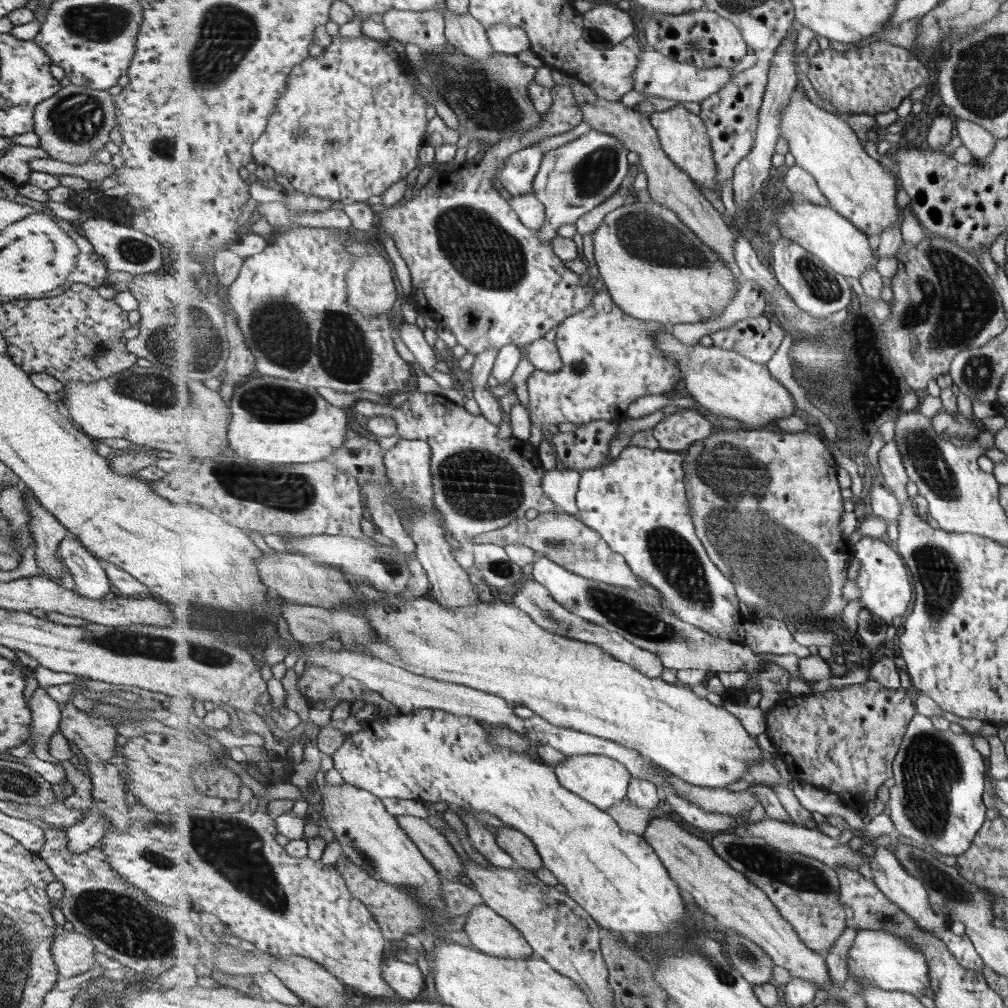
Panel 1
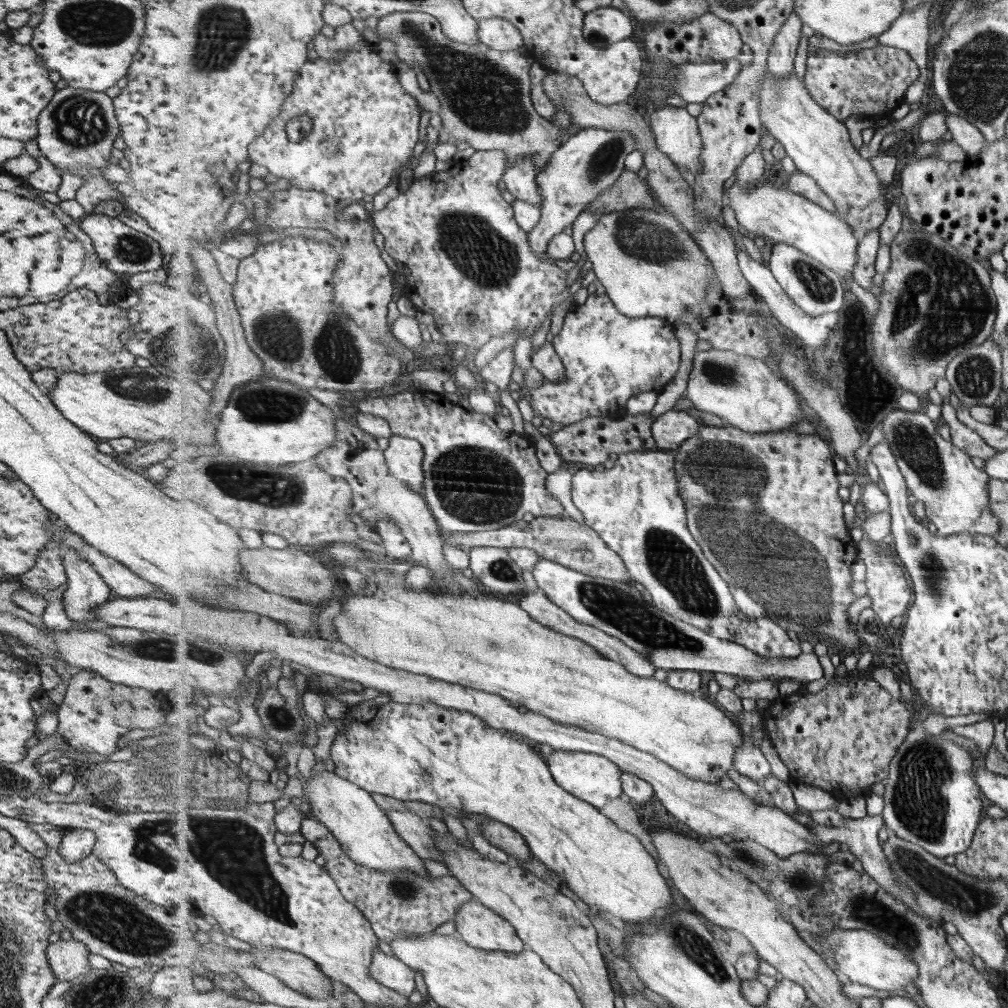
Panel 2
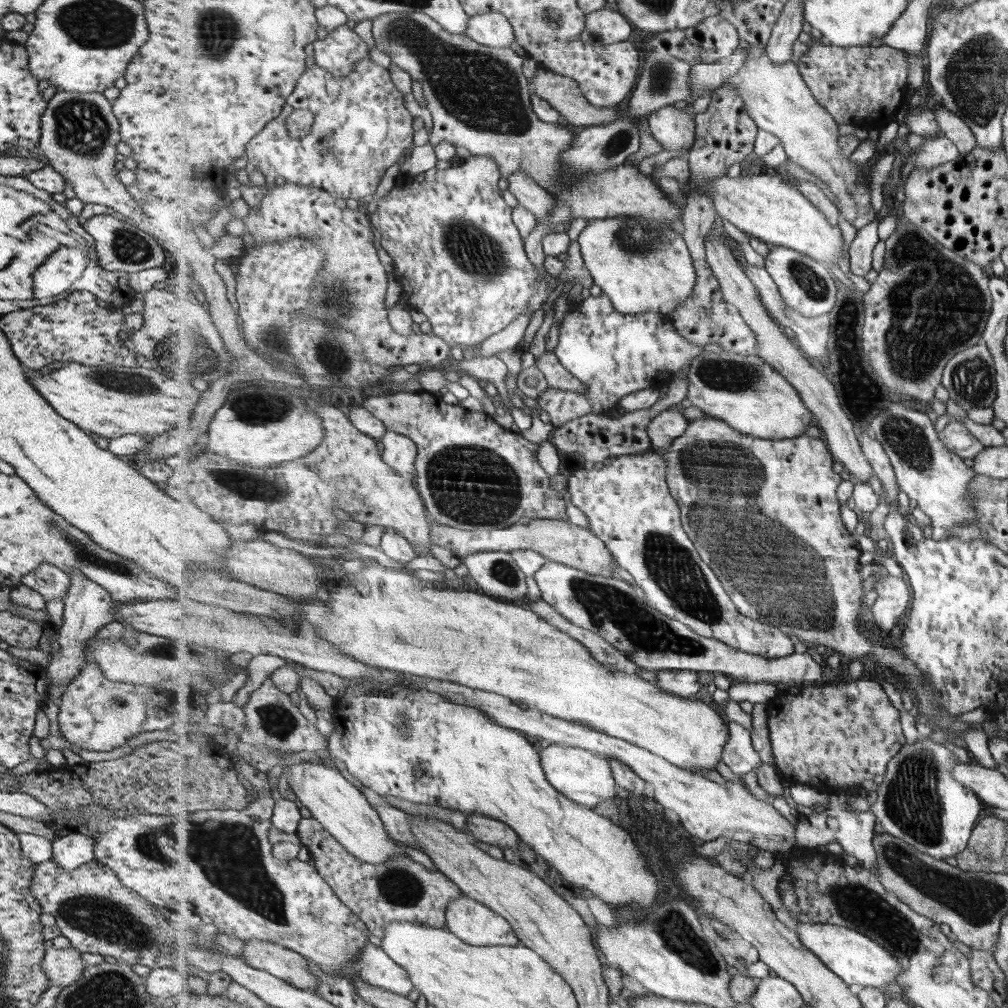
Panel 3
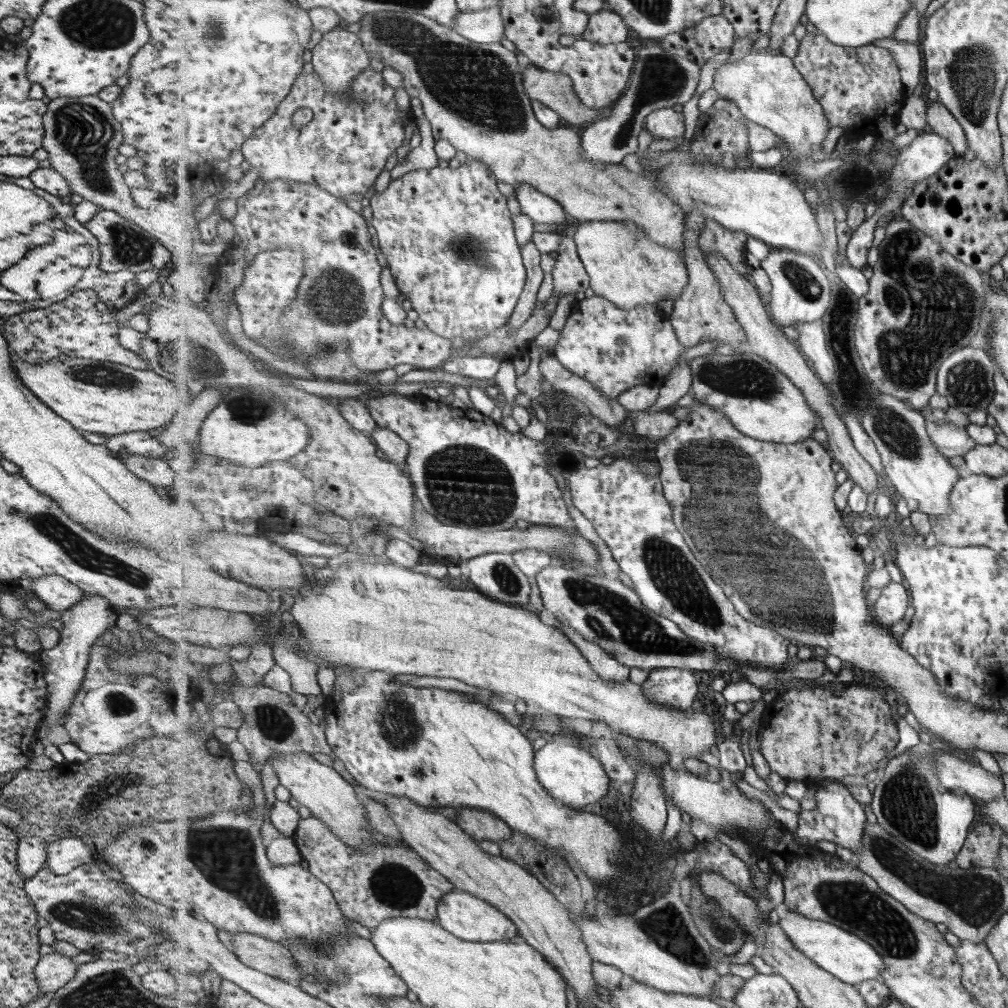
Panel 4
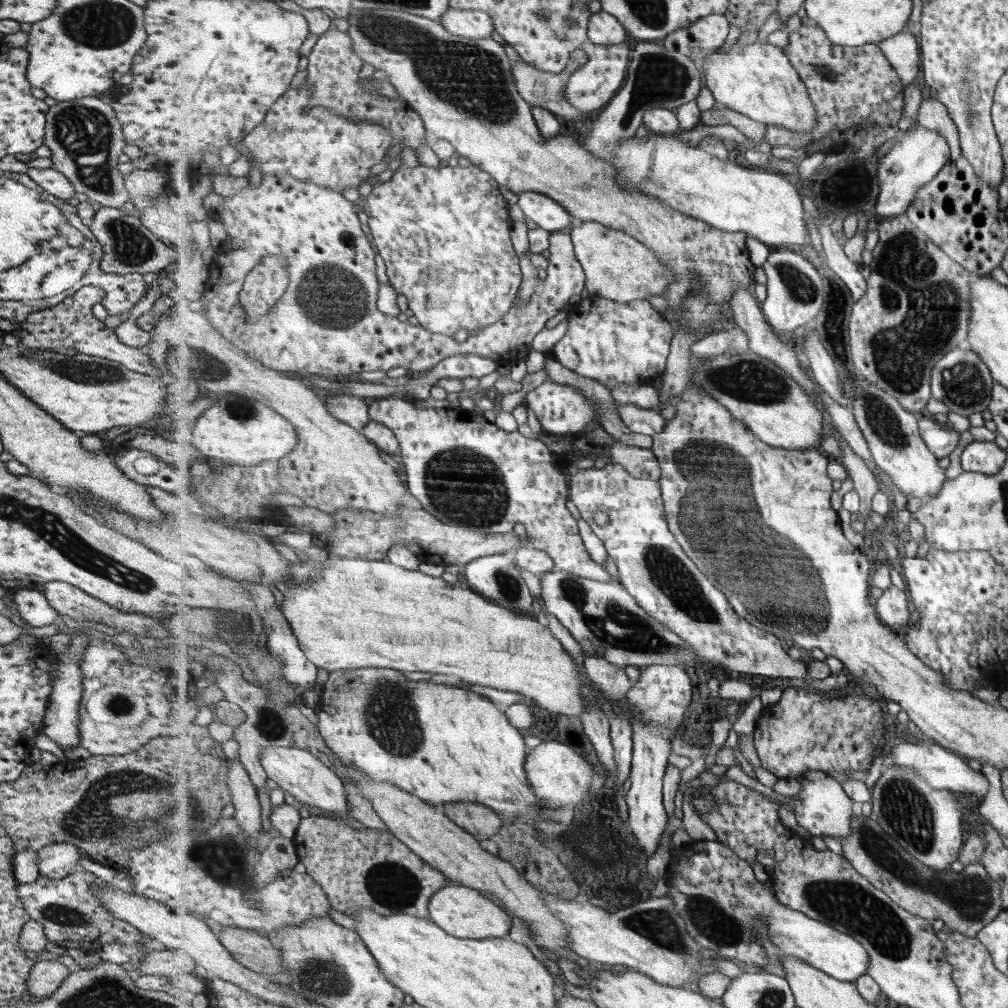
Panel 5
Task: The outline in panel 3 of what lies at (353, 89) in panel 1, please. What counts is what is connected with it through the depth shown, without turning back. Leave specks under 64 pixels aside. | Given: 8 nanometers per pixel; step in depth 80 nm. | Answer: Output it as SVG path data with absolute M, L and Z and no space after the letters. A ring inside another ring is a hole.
M370 57L359 61L356 68L347 78L335 78L325 67L315 62L308 66L280 116L271 121L248 144L245 154L248 162L265 176L268 187L273 186L271 182L274 182L275 178L282 176L286 181L299 186L313 186L329 191L340 201L353 198L361 202L363 196L374 196L377 184L383 180L383 176L393 164L406 159L414 147L413 136L416 131L413 128L415 118L405 106L405 94L397 90L391 72L375 64ZM297 110L309 110L314 115L312 129L305 136L297 136L289 128L289 116Z

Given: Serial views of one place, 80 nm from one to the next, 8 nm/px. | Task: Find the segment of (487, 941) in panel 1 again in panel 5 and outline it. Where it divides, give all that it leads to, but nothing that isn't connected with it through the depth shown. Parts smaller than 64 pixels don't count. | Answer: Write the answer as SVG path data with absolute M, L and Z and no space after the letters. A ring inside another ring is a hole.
M457 884L450 885L435 892L435 897L430 903L429 918L435 921L443 930L457 938L507 938L513 928L513 918L489 898L481 896L477 890Z

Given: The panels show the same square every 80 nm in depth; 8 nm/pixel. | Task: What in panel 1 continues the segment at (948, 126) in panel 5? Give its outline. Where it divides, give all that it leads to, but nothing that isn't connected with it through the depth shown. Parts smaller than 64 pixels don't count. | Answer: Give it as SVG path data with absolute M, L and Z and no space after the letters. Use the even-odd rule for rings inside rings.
M957 119L956 130L961 139L961 145L970 148L970 151L978 160L989 156L998 145L998 138L984 126L967 119Z

